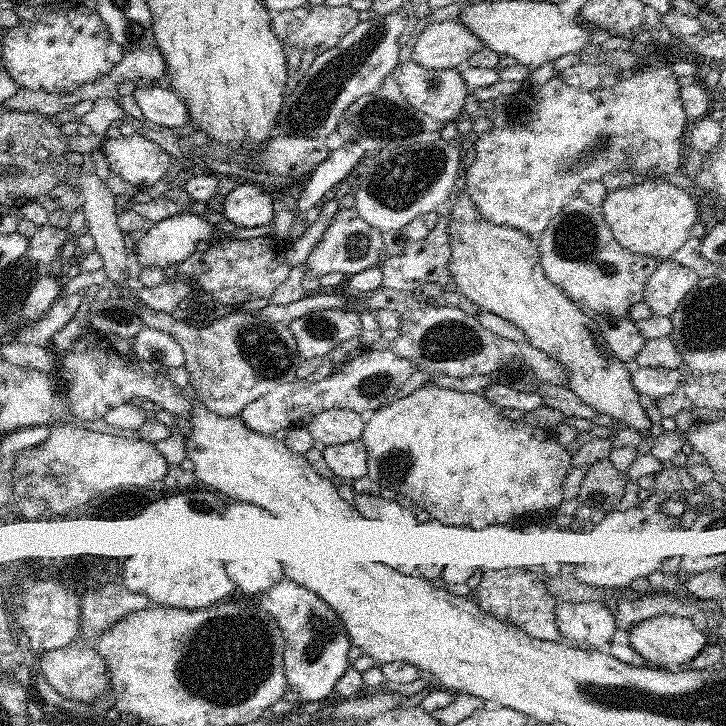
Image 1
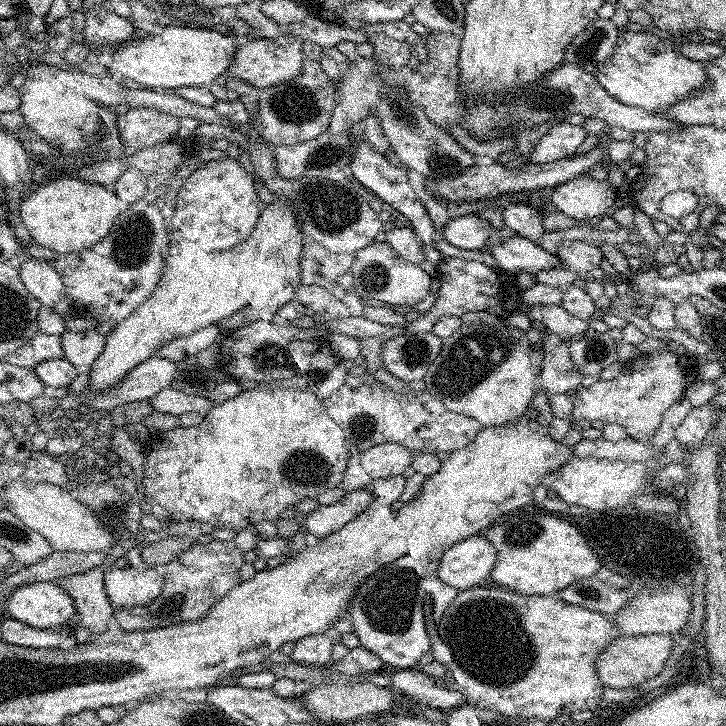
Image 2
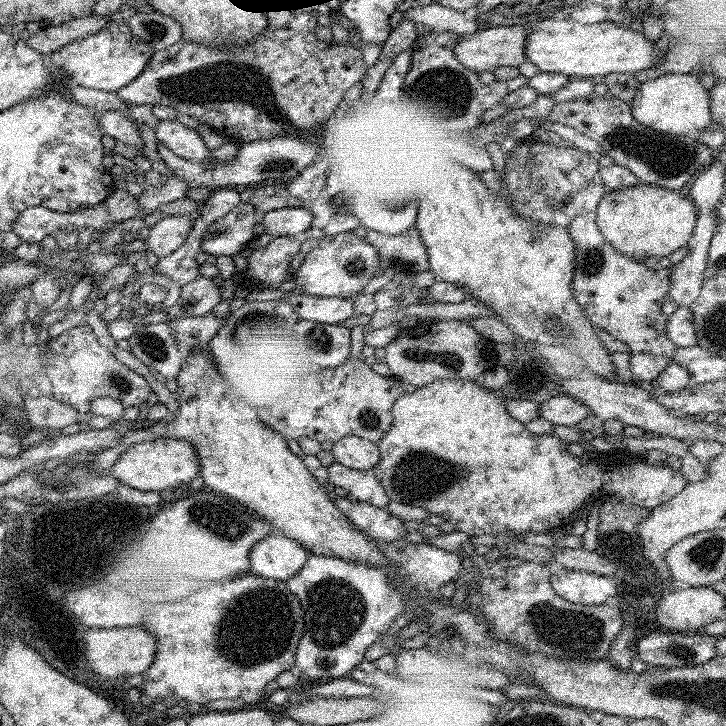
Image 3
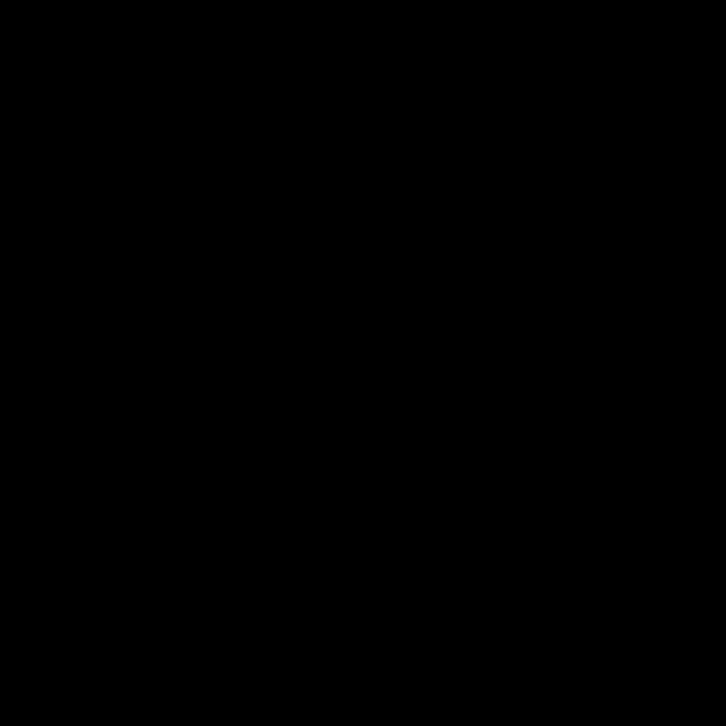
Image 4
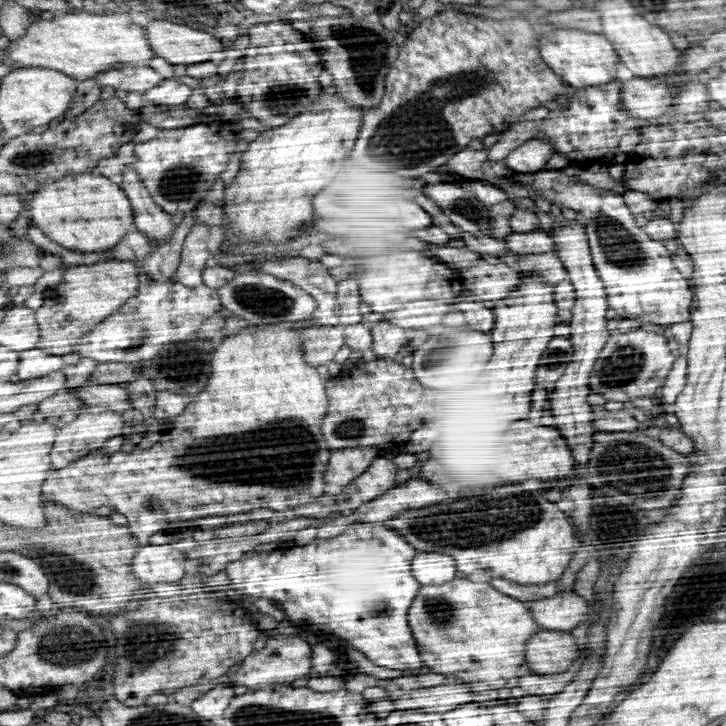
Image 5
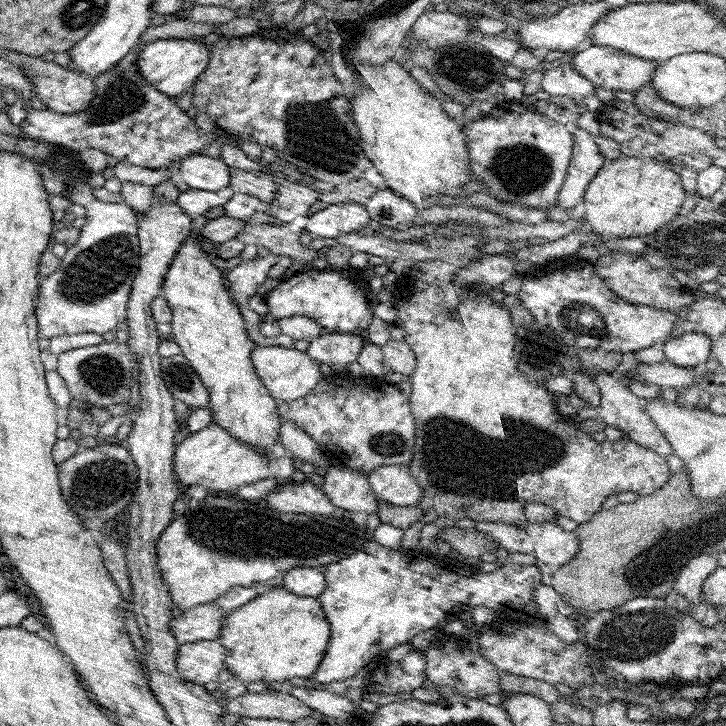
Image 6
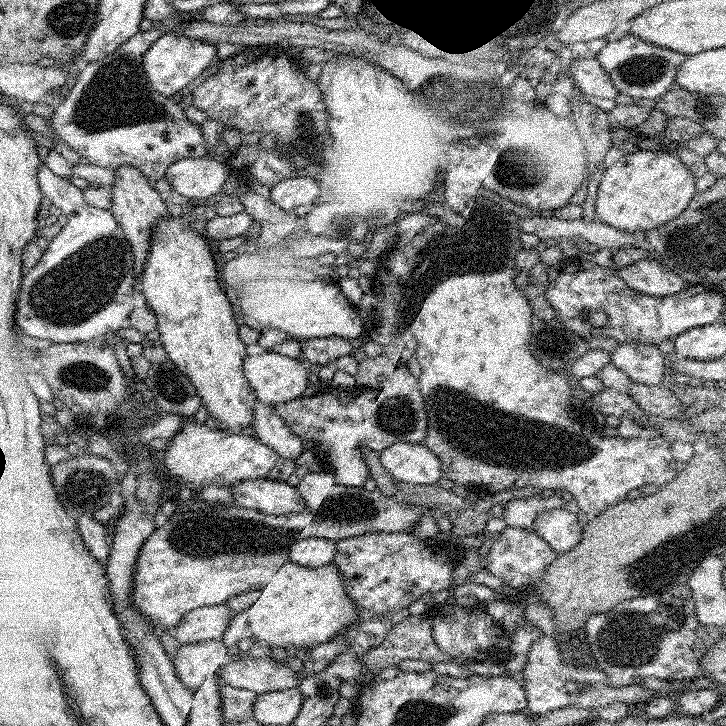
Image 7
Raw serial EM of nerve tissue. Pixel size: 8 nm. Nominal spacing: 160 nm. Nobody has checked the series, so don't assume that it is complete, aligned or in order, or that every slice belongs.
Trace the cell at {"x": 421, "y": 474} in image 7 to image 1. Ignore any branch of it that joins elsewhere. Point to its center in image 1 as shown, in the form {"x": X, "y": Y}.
{"x": 340, "y": 426}

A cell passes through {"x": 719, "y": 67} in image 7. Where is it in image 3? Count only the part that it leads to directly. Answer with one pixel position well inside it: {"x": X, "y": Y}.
{"x": 676, "y": 104}

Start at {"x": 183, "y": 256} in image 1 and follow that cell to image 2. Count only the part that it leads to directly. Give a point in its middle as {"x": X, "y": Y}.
{"x": 516, "y": 254}

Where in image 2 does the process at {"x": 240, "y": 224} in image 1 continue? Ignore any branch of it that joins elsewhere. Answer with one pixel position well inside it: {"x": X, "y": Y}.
{"x": 471, "y": 231}

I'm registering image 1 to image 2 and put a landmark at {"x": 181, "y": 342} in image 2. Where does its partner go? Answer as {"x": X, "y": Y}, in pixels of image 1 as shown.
{"x": 536, "y": 335}

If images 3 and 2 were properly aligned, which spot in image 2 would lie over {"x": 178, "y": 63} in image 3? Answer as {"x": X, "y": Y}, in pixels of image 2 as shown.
{"x": 554, "y": 75}

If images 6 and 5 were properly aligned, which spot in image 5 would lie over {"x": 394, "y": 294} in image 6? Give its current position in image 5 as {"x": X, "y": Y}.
{"x": 336, "y": 282}

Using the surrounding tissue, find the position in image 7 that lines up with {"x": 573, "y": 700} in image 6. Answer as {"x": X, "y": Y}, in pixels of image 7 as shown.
{"x": 577, "y": 672}

